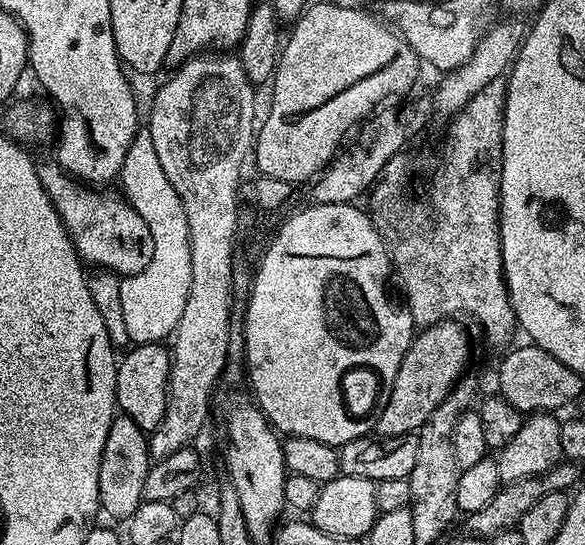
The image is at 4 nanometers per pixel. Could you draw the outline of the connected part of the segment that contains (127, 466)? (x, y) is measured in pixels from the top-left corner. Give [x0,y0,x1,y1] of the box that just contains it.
[98,414,151,522]

